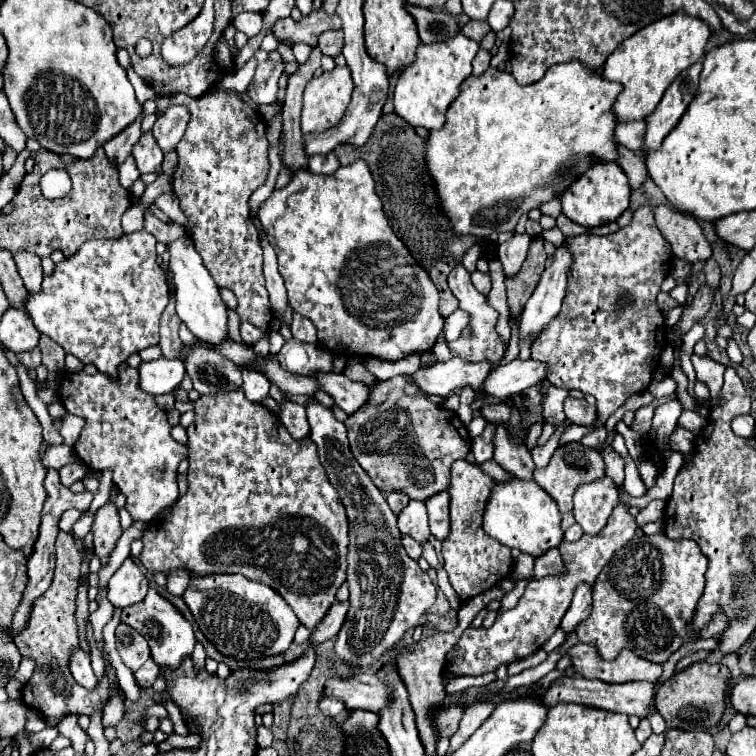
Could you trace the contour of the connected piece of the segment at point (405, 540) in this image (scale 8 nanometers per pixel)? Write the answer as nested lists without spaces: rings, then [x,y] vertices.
[[[404,535],[404,537],[402,537],[402,545],[404,545],[406,553],[408,553],[414,561],[418,561],[418,559],[422,557],[422,545],[420,545],[420,543],[416,543],[412,537]]]

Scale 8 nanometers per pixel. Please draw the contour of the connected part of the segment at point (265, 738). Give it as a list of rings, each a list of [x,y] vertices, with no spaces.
[[[260,725],[258,727],[258,731],[256,731],[256,745],[258,745],[258,749],[264,749],[264,747],[270,747],[272,745],[272,733],[270,733],[270,729],[266,729],[264,725]]]

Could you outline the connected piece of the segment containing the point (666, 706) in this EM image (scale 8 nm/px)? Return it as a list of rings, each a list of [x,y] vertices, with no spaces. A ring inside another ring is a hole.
[[[706,661],[692,663],[680,673],[674,673],[656,689],[656,709],[664,717],[666,727],[682,731],[708,731],[720,723],[726,711],[726,689],[730,685],[730,669],[724,665],[710,665]]]

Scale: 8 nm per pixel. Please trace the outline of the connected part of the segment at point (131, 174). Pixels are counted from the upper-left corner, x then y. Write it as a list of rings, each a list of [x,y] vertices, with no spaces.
[[[128,157],[128,159],[124,161],[124,165],[118,167],[118,171],[120,171],[120,185],[122,185],[126,191],[130,191],[132,183],[138,179],[138,171],[136,171],[134,159]]]

